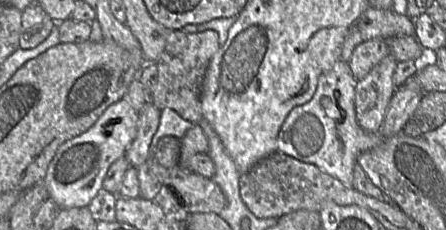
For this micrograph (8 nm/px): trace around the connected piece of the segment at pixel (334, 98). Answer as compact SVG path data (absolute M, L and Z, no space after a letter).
M338 60L331 70L319 77L312 99L289 112L277 136L277 152L315 165L346 187L353 187L353 170L358 156L384 140L379 132L365 131L358 124L355 111L357 83L348 62Z

